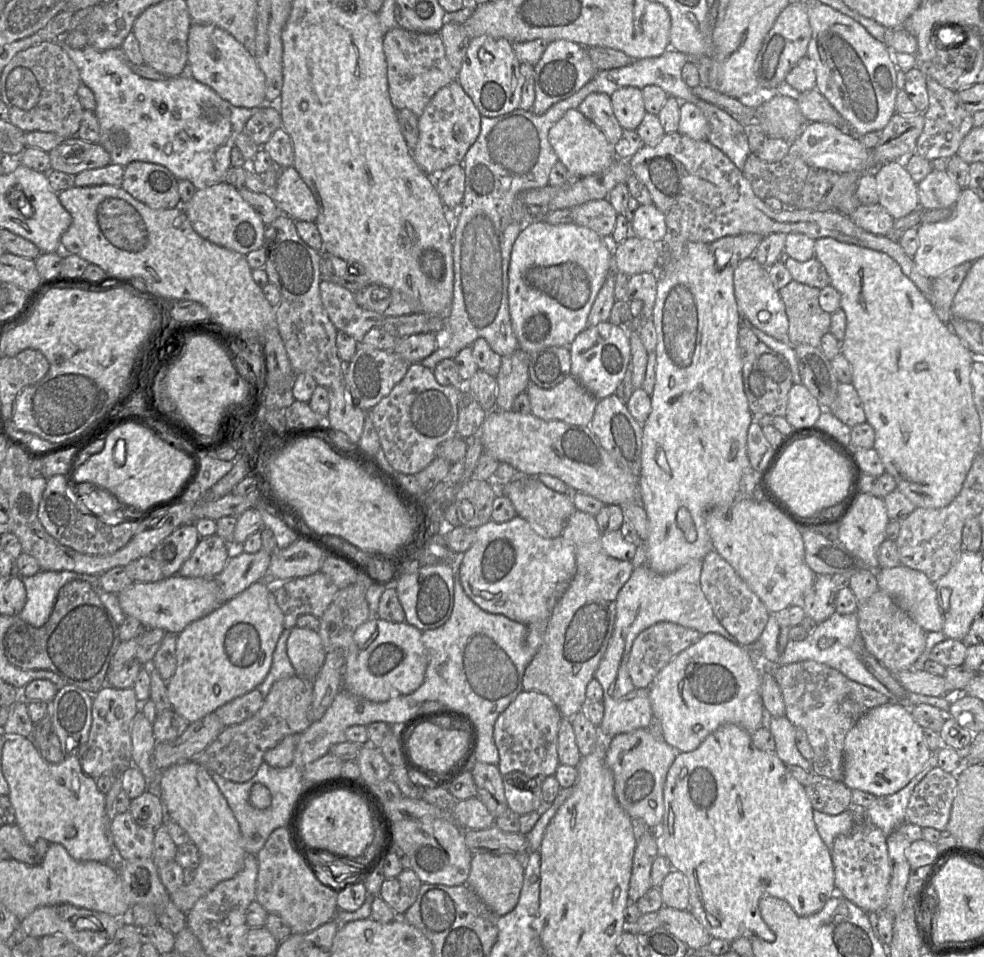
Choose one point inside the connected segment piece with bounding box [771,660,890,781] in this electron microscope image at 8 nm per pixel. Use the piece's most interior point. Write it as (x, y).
(822, 701)

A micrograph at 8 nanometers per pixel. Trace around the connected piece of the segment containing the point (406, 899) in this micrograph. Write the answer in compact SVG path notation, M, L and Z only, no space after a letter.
M404 869L396 877L383 881L379 895L401 917L415 902L421 884L412 869Z

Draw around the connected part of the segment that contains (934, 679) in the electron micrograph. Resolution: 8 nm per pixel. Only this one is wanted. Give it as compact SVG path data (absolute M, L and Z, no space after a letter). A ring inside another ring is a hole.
M904 670L894 674L908 693L917 693L935 697L947 696L943 676L931 674L925 670Z

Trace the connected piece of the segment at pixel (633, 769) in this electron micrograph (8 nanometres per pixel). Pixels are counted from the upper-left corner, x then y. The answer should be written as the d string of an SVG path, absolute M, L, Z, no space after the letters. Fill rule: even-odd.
M640 728L628 733L620 733L611 738L605 756L605 763L614 776L615 796L631 818L641 818L649 828L659 828L664 815L664 786L670 767L678 753L685 753L673 748L664 740L655 739L647 728Z

